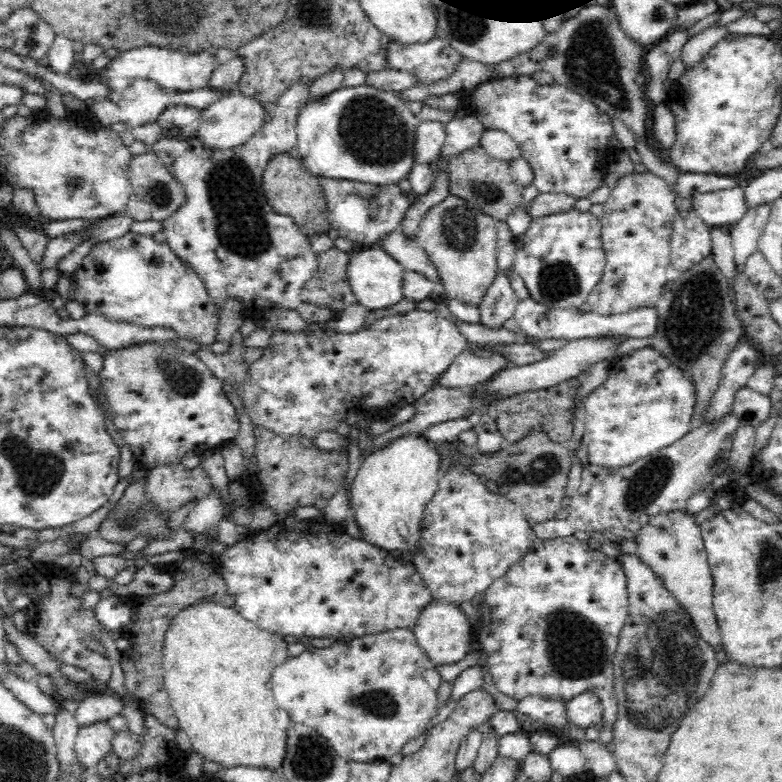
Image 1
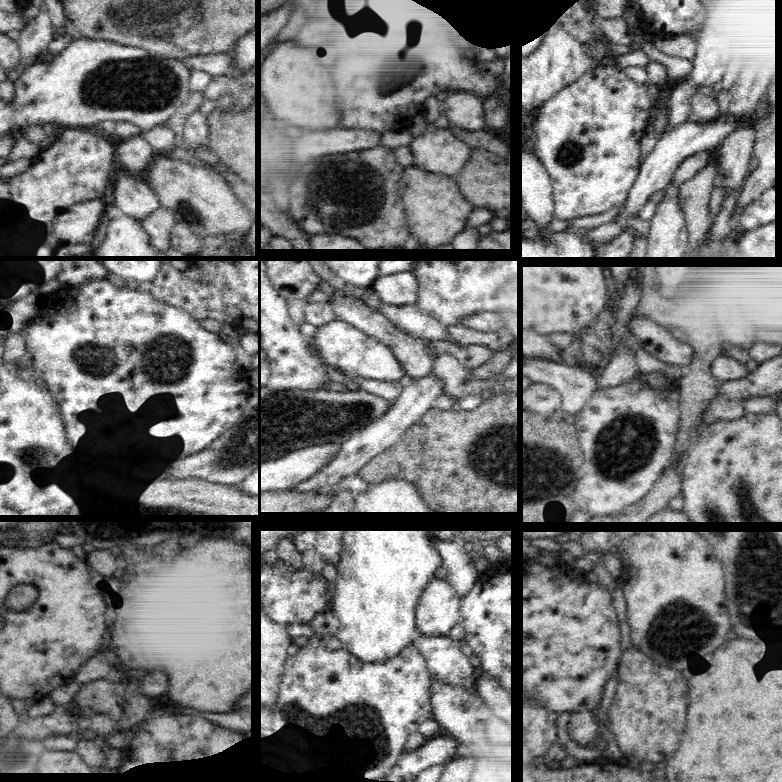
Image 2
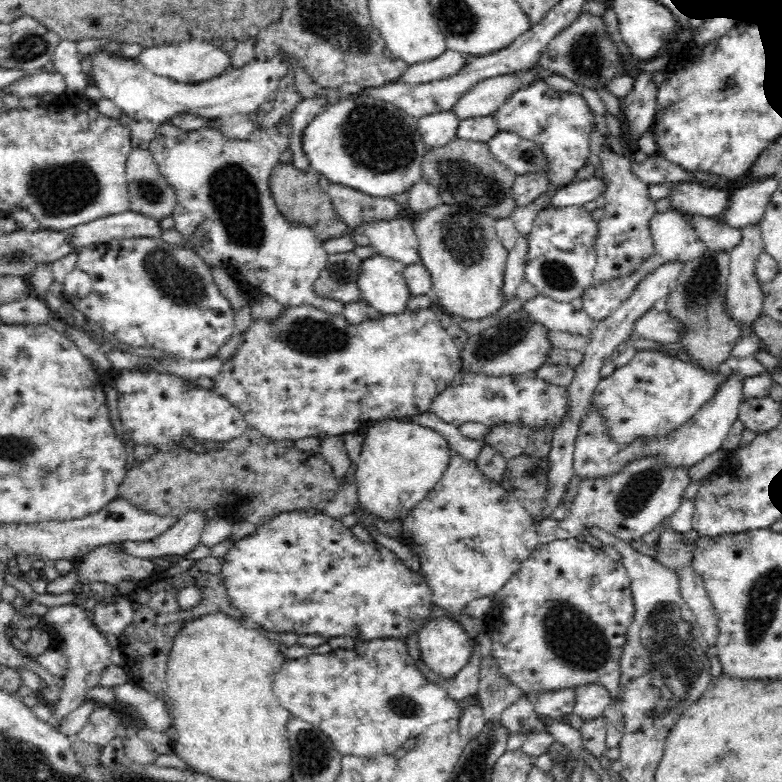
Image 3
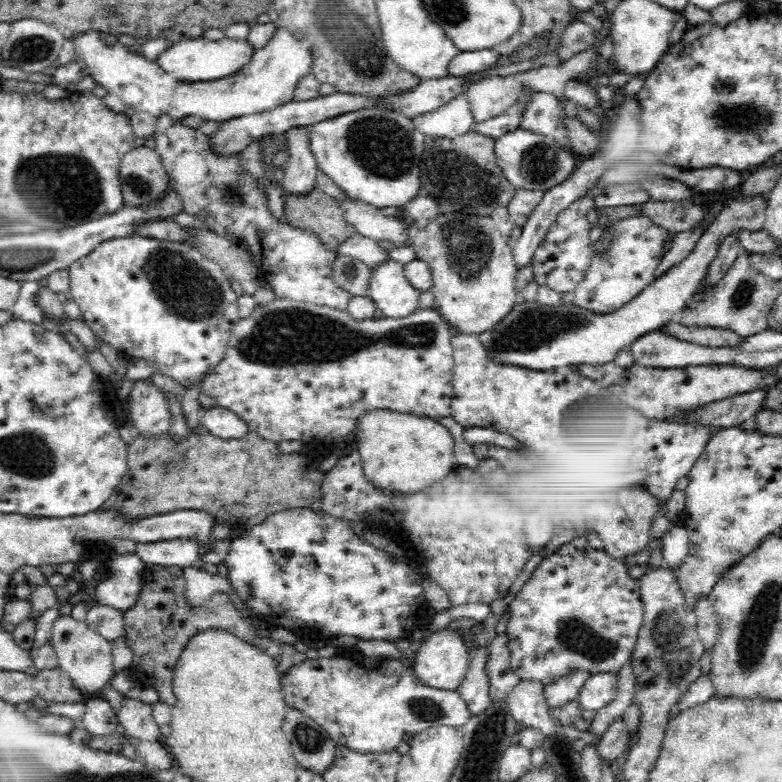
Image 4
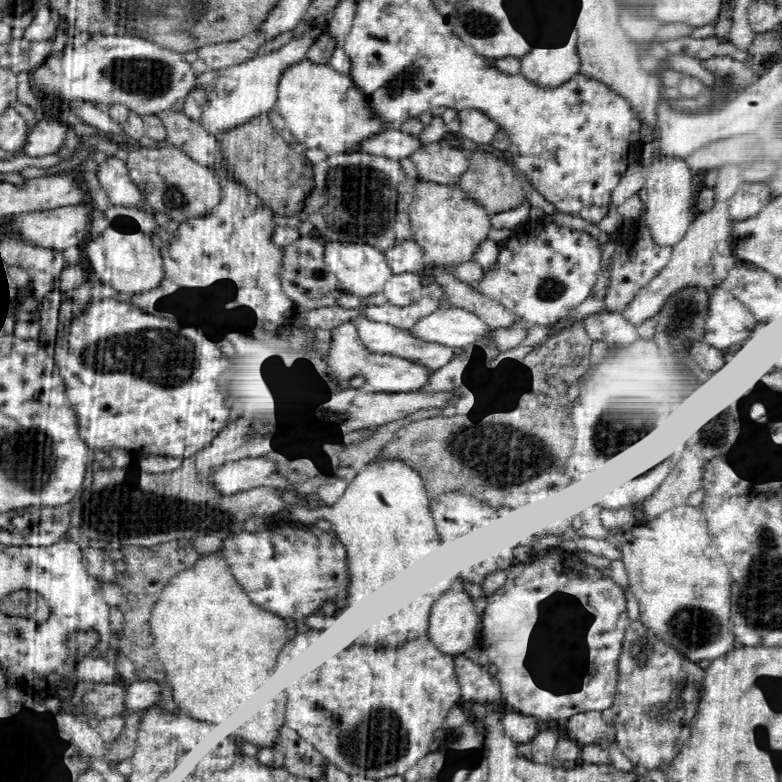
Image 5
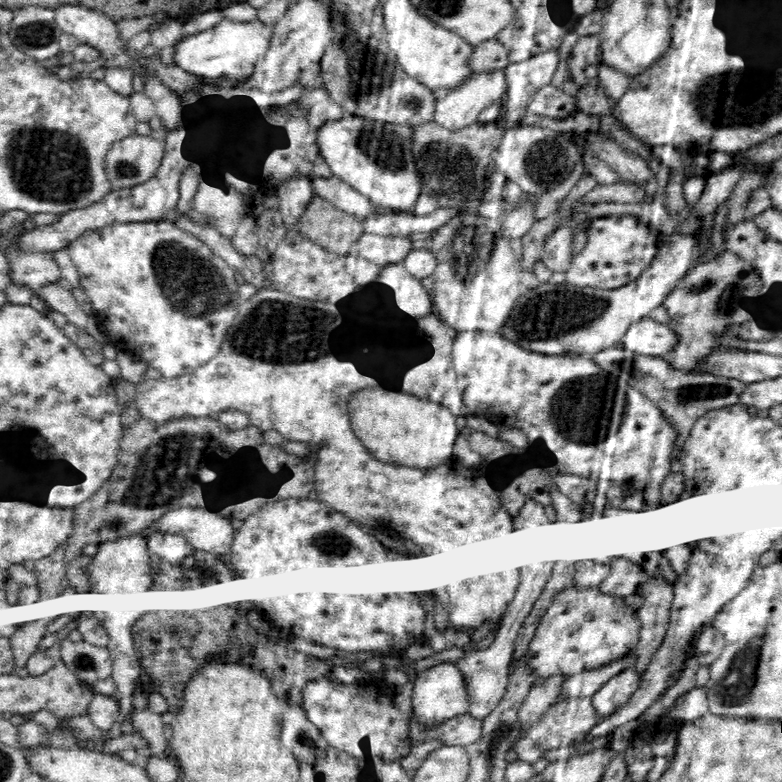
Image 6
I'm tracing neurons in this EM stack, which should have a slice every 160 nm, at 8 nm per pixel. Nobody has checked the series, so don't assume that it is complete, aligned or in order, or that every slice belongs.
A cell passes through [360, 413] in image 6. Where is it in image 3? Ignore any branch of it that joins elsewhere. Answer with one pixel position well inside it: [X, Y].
[400, 462]

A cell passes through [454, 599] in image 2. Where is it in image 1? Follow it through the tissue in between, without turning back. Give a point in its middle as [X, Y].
[443, 631]

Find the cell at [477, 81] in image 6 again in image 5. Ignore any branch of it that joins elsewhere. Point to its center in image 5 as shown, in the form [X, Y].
[391, 144]

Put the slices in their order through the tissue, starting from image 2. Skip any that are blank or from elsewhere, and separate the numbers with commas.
2, 5, 1, 3, 4, 6

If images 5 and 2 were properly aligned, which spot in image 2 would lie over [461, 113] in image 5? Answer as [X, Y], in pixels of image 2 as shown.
[453, 106]

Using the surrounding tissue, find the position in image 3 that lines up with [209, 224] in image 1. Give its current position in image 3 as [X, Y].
[209, 224]

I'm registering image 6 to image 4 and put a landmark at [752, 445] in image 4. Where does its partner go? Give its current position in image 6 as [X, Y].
[749, 424]

